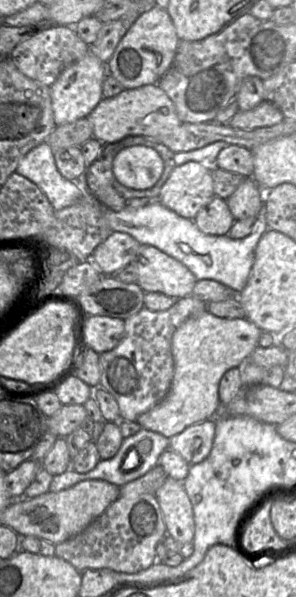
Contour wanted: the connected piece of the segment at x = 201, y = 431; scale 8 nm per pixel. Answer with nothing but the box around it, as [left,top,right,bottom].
[169,419,215,465]

